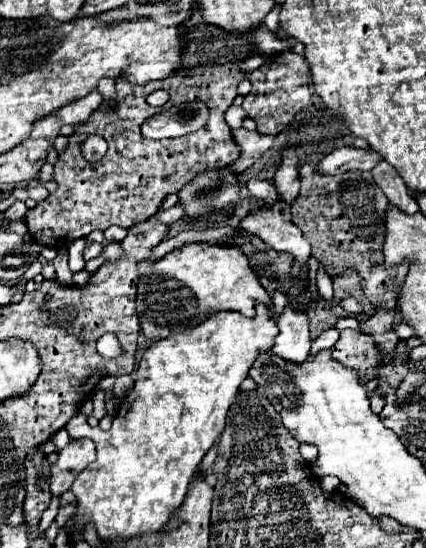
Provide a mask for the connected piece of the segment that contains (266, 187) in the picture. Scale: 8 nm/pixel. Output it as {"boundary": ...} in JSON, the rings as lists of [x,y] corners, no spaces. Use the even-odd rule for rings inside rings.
{"boundary":[[[246,181],[246,187],[256,199],[262,199],[268,205],[272,201],[276,201],[276,197],[278,197],[278,193],[274,191],[274,187],[268,181]]]}

